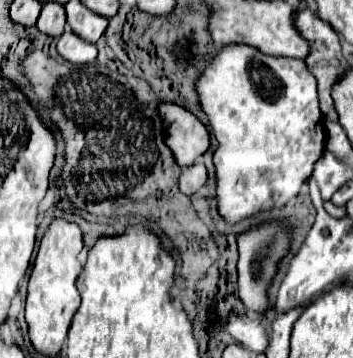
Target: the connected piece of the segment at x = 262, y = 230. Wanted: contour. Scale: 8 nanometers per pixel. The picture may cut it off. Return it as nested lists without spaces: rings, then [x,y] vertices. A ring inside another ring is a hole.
[[[264,224],[258,228],[252,228],[250,232],[238,236],[238,250],[240,250],[240,260],[238,260],[238,288],[240,288],[240,298],[246,306],[248,312],[262,312],[268,308],[268,298],[266,298],[266,288],[276,274],[276,264],[278,260],[288,252],[290,248],[290,238],[284,228],[278,224]]]

